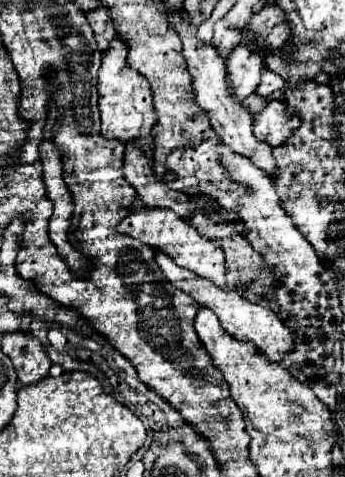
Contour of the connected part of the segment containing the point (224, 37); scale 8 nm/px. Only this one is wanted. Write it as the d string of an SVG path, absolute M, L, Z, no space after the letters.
M223 19L215 25L215 37L213 37L213 45L217 47L217 51L221 53L221 57L229 57L229 53L241 43L239 41L241 33L239 29L231 29L231 25L223 25Z

